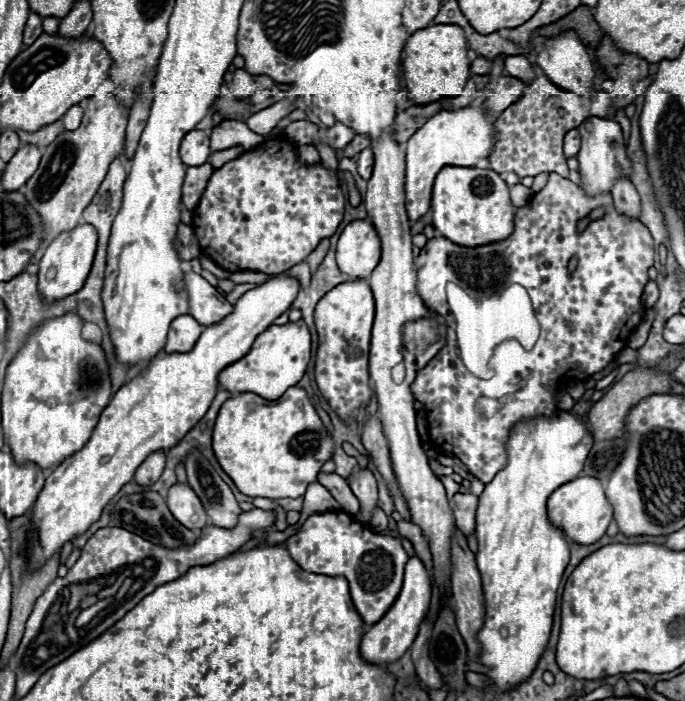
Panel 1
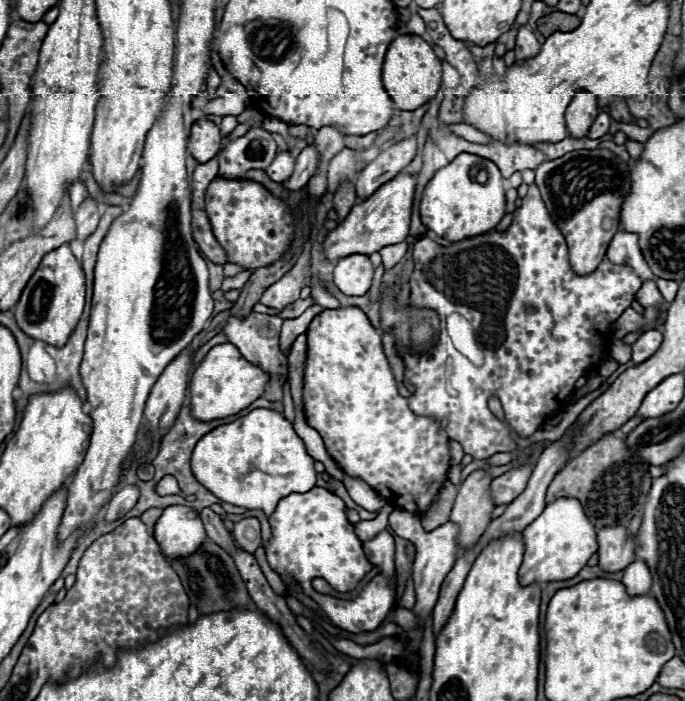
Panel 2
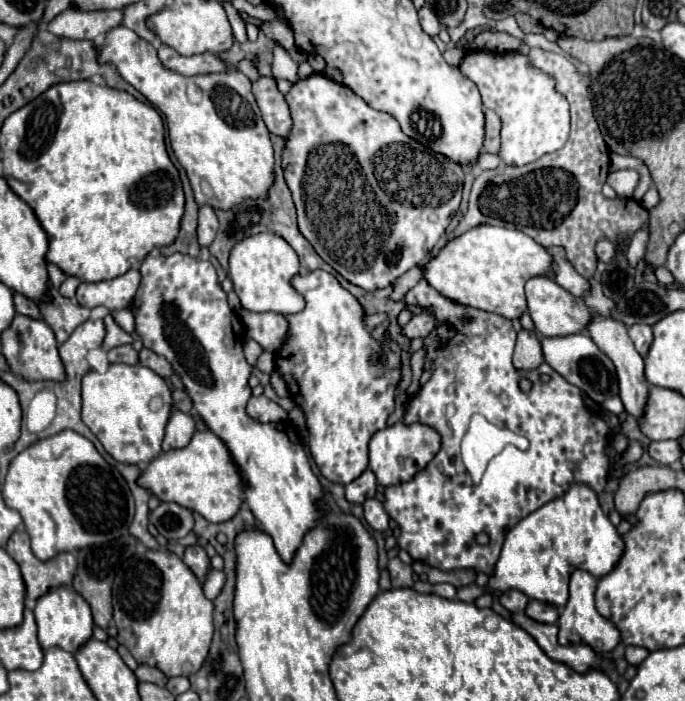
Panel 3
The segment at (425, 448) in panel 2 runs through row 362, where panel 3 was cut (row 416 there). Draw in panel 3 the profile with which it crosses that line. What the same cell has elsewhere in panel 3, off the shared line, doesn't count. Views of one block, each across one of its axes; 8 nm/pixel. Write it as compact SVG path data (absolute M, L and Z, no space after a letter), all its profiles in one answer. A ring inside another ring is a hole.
M300 272L290 284L304 296L306 306L302 312L286 316L288 332L274 358L276 370L288 384L290 398L306 414L310 454L322 476L330 482L348 484L368 468L368 442L374 432L386 426L388 416L394 412L394 396L402 374L400 346L388 340L388 314L368 314L330 272Z

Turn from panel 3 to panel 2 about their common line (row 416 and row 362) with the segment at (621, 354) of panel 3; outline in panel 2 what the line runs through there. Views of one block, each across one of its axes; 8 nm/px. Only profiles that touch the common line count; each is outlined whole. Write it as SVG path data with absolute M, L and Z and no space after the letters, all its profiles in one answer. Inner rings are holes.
M650 330L650 332L644 332L634 344L632 344L632 360L636 364L648 360L658 348L660 348L660 342L662 342L662 332L660 330Z

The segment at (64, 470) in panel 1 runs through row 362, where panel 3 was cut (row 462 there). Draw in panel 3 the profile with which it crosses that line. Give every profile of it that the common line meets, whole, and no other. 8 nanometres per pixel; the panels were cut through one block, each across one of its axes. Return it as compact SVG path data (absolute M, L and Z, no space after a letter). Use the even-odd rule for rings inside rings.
M210 430L204 432L194 432L192 440L188 446L184 448L172 448L168 452L158 454L148 466L146 470L142 470L142 474L138 476L138 486L150 490L160 502L176 502L192 512L202 514L208 522L226 522L228 518L232 518L232 514L236 514L236 510L240 508L242 502L242 482L240 482L240 474L232 462L232 456L228 452L228 448L224 446L224 442L212 434Z

